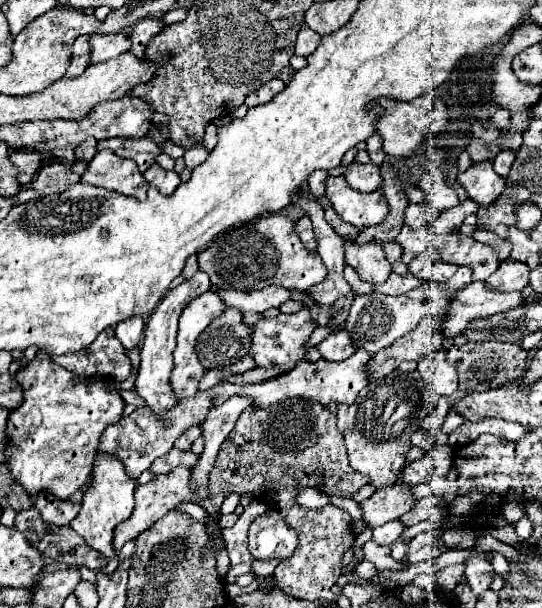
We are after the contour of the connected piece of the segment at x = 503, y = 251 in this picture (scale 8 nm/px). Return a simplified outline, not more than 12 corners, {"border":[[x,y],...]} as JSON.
{"border":[[482,228],[472,238],[492,246],[500,260],[510,256],[510,246],[500,236]]}

